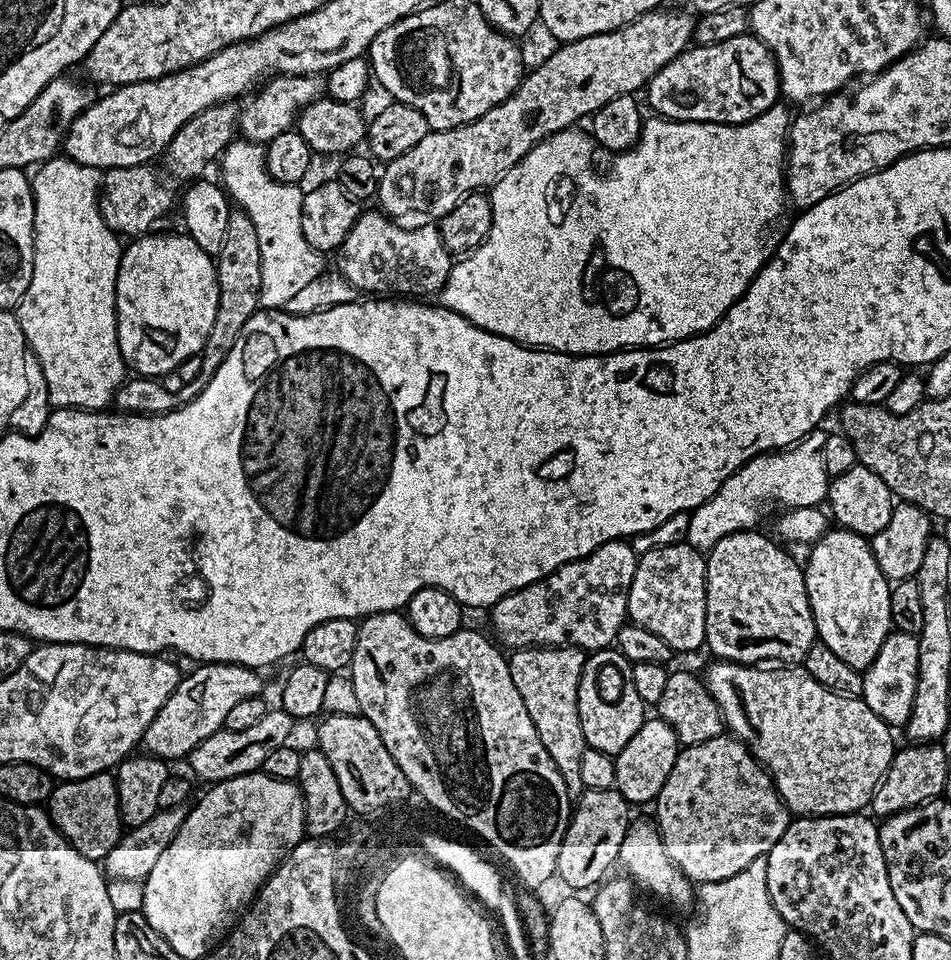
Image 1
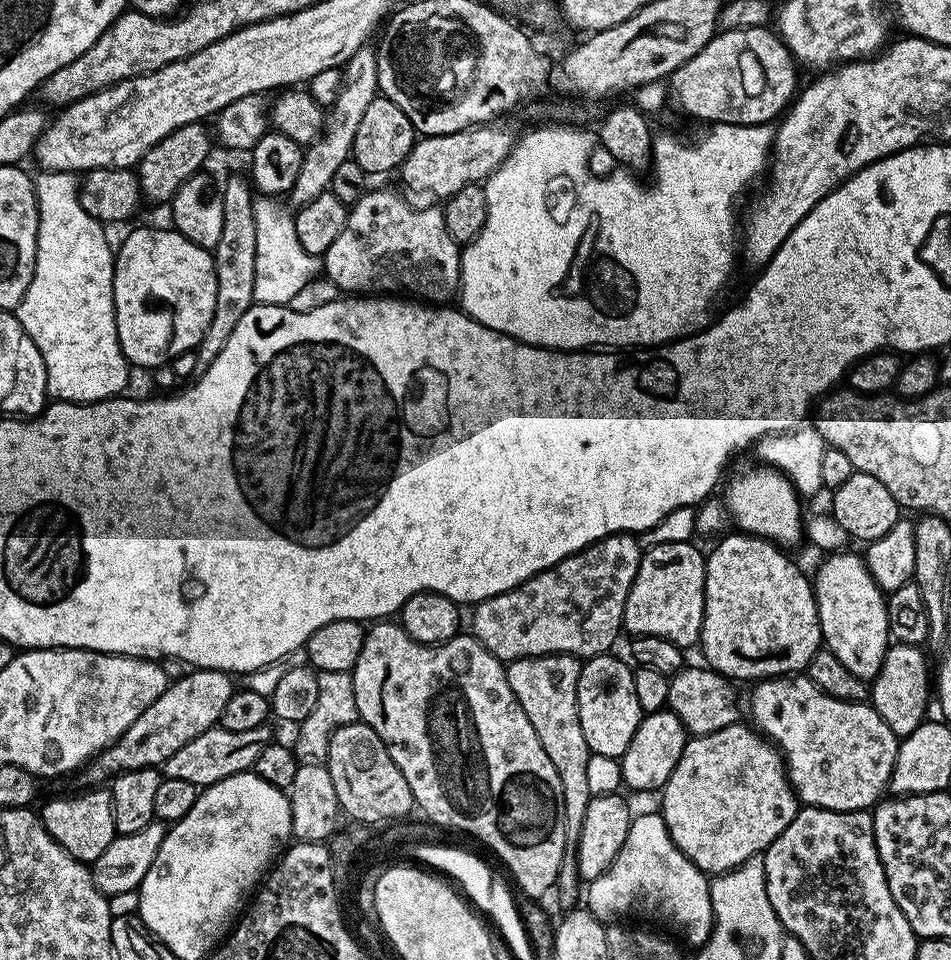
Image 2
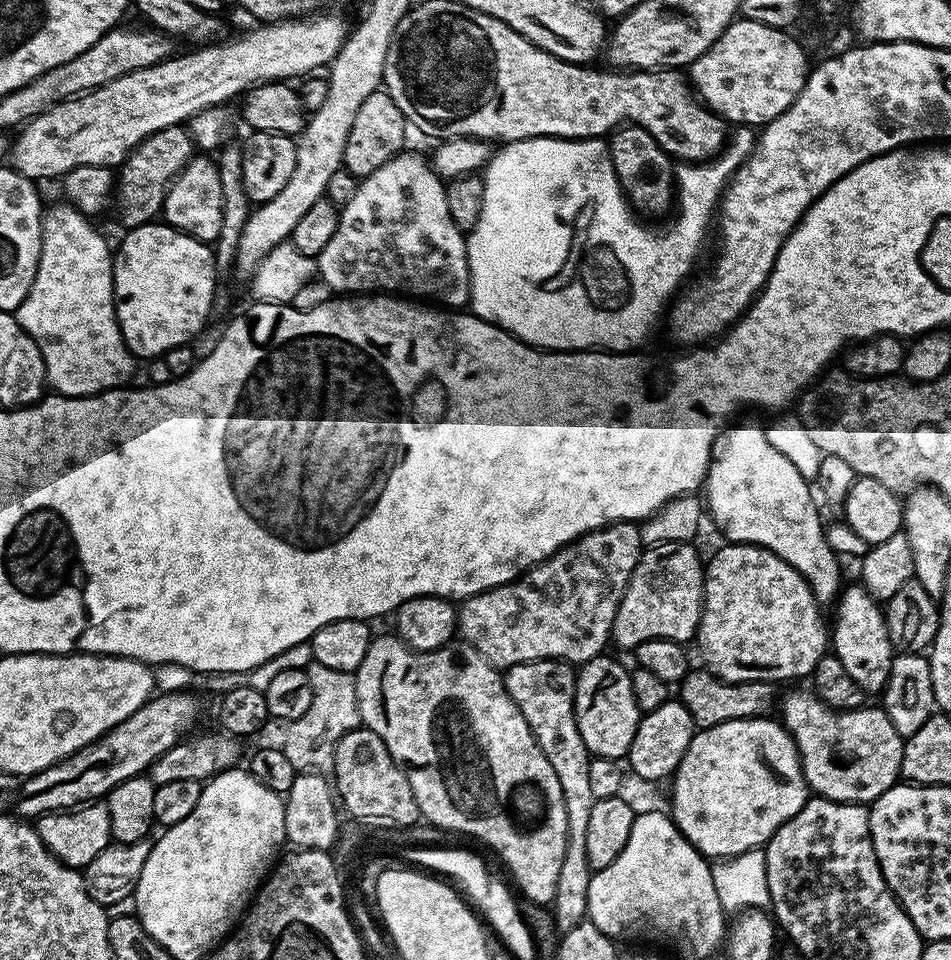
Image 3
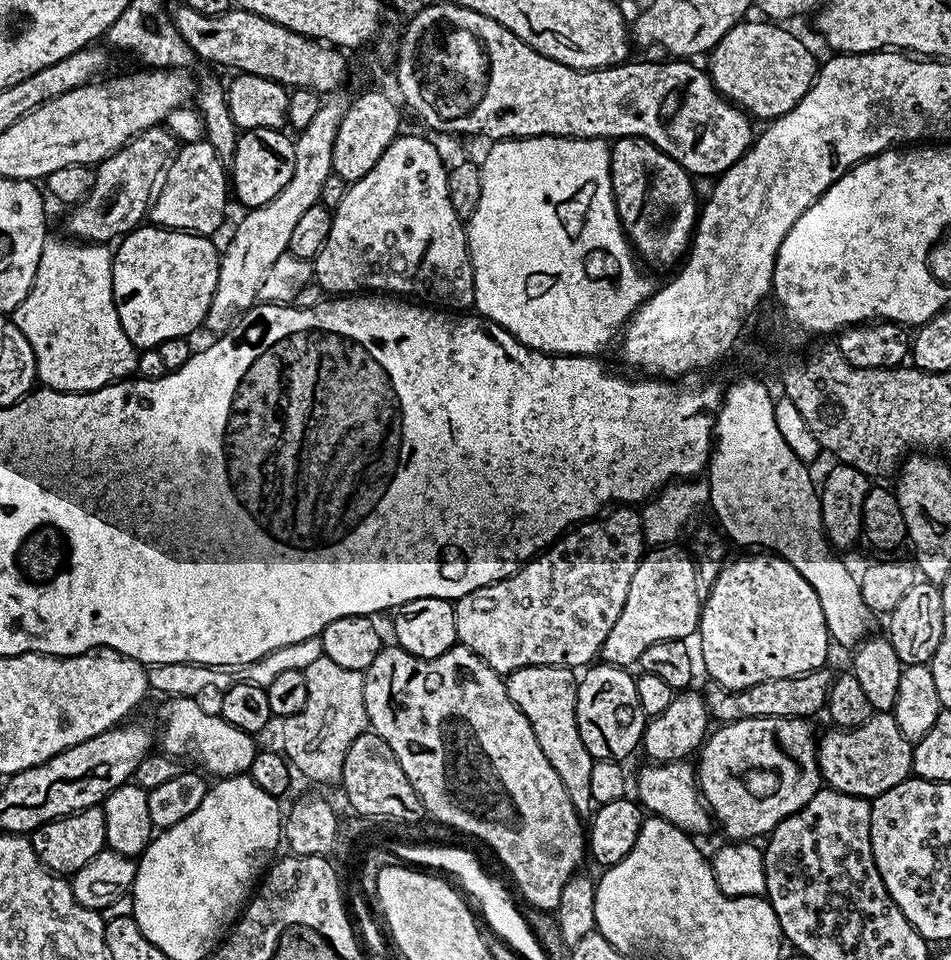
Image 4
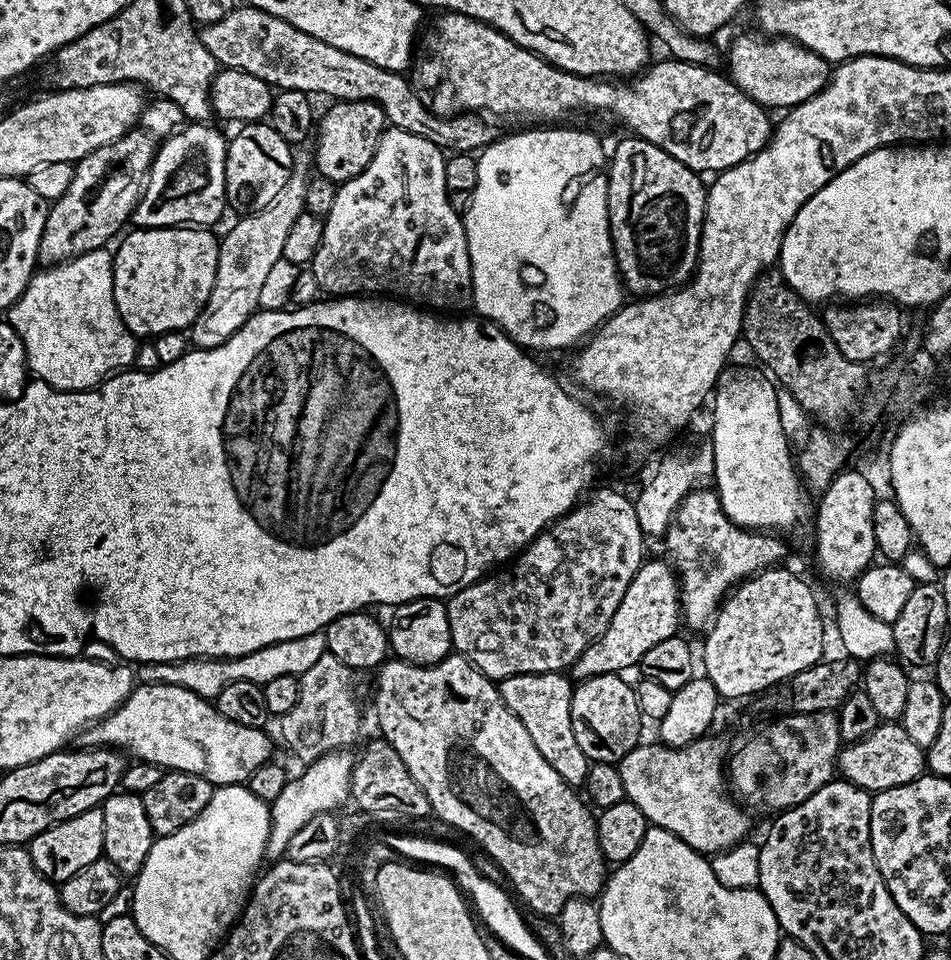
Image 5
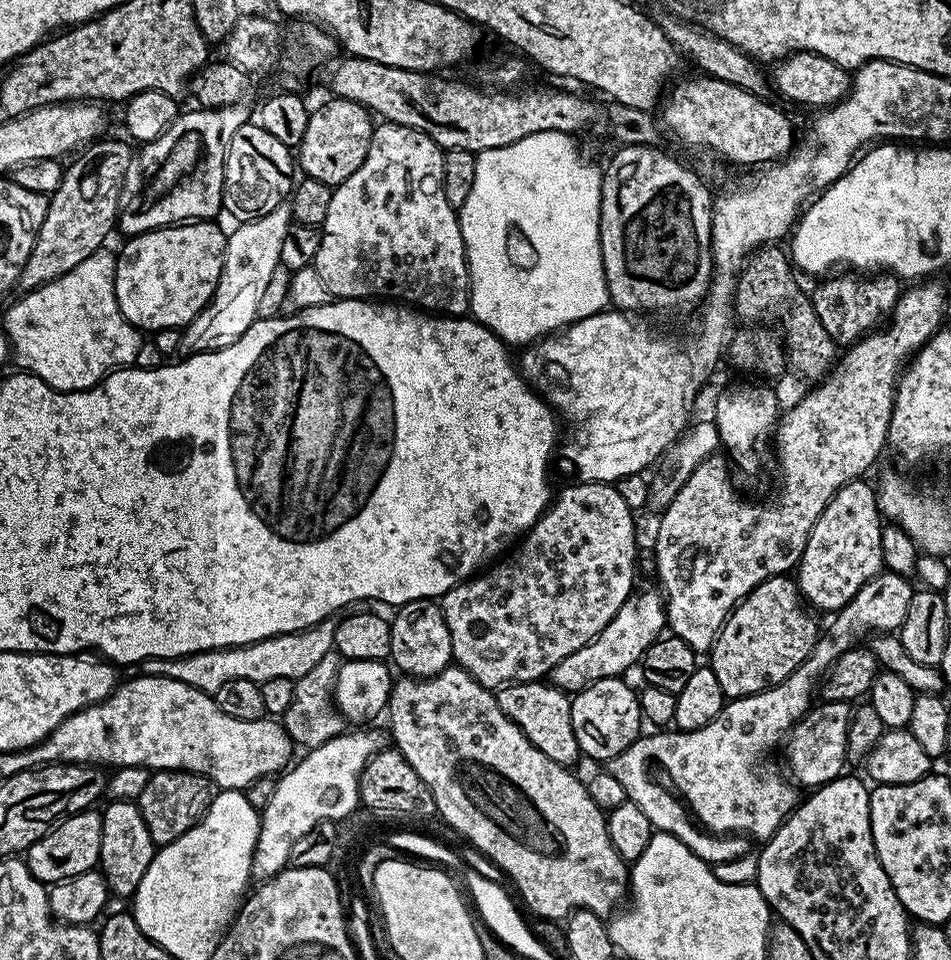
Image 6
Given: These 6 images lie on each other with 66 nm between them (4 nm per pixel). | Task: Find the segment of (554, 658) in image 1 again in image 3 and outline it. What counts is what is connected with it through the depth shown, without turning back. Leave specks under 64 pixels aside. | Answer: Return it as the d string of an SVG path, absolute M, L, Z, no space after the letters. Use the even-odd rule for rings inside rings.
M562 660L522 662L503 673L504 685L510 698L518 706L522 718L526 718L526 726L530 726L542 754L546 754L546 762L550 762L558 777L558 786L562 786L568 841L562 867L558 869L558 886L550 905L552 917L561 933L585 923L593 874L586 858L586 830L590 823L590 810L597 800L590 787L590 762L593 757L586 742L582 742L582 734L578 734L576 677L573 665Z

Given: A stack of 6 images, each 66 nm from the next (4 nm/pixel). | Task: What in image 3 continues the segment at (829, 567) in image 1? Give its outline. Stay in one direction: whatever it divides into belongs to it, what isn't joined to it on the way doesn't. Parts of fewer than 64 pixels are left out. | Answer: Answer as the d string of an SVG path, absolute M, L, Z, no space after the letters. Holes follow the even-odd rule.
M856 586L845 587L841 591L834 611L836 625L833 628L831 625L830 628L830 644L834 654L854 677L854 682L862 686L865 694L883 693L890 678L890 668L894 659L894 649L890 642L890 634L886 630L883 607L869 596L865 588Z

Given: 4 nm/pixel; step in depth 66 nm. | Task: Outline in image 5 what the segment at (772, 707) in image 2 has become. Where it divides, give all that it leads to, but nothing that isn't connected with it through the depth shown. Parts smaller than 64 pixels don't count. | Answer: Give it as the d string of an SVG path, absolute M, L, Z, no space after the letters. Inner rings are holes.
M881 722L866 738L854 744L844 744L838 757L838 772L854 786L870 793L890 790L906 782L914 782L925 771L926 752L913 742L910 734L898 722Z

